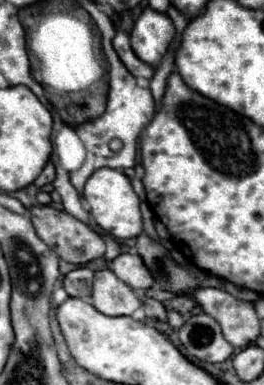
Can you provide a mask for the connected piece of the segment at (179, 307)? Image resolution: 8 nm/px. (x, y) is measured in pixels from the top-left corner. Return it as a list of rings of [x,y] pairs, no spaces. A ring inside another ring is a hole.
[[[177,295],[171,301],[165,301],[165,307],[171,307],[175,311],[179,311],[181,315],[191,313],[191,309],[197,305],[197,301],[191,295]]]

